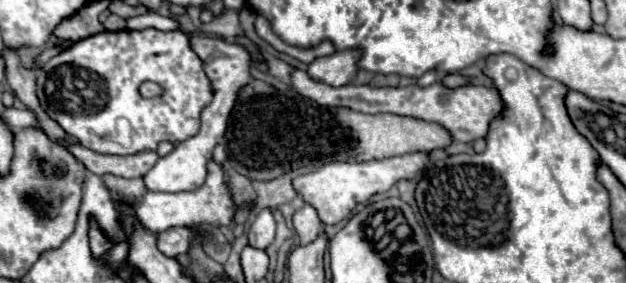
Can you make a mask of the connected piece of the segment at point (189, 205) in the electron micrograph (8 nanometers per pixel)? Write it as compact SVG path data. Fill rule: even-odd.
M208 160L208 176L206 182L190 192L176 192L176 194L166 194L166 192L146 192L140 196L134 204L134 214L136 220L148 230L148 232L160 232L168 230L174 226L190 226L190 224L216 224L216 226L228 226L234 218L234 204L232 196L228 192L228 186L224 182L224 172L222 168L214 162Z

